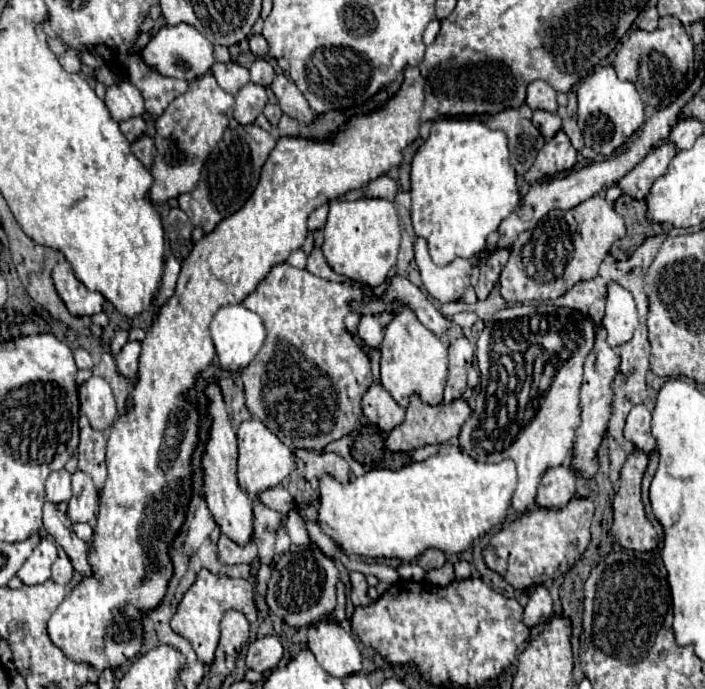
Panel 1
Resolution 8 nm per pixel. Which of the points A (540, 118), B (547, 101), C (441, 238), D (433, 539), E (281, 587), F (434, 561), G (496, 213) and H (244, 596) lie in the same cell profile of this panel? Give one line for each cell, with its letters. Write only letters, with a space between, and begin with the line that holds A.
A
B
C G
D
E
F
H

